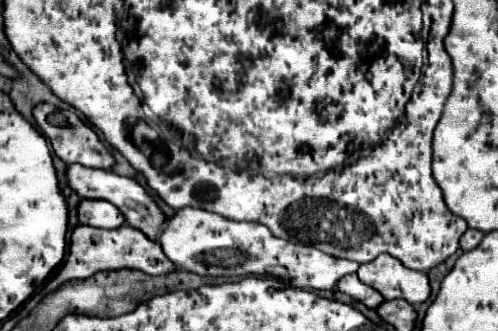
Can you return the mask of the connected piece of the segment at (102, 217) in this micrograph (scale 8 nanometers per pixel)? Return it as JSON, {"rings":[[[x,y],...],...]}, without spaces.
{"rings":[[[80,200],[78,204],[78,220],[80,224],[88,224],[94,228],[108,228],[114,230],[124,224],[124,216],[116,206],[110,206],[110,202],[104,200]]]}

